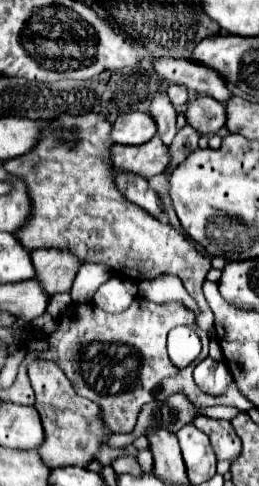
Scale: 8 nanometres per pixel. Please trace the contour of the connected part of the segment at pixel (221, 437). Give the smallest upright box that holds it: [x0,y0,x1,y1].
[193,416,241,460]

